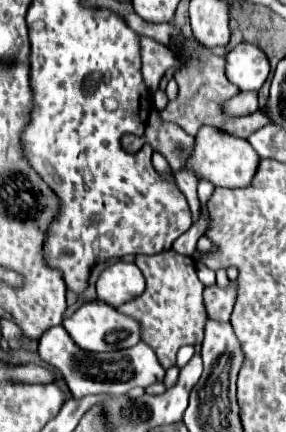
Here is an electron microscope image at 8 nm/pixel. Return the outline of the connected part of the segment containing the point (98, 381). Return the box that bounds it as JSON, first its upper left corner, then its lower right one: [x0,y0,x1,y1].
[38,325,164,397]

